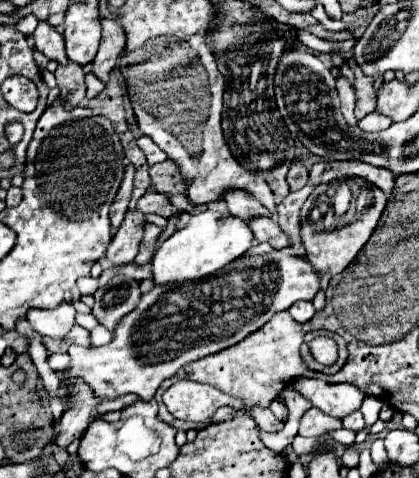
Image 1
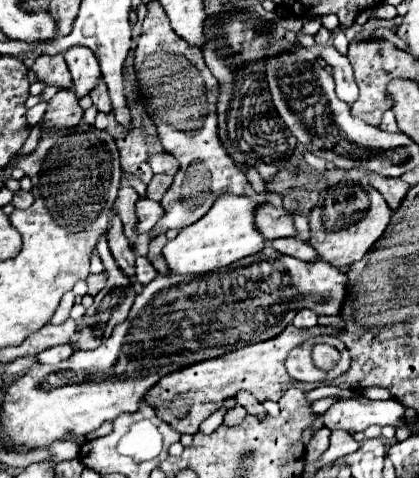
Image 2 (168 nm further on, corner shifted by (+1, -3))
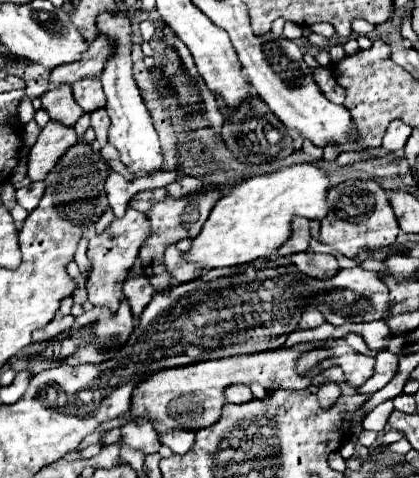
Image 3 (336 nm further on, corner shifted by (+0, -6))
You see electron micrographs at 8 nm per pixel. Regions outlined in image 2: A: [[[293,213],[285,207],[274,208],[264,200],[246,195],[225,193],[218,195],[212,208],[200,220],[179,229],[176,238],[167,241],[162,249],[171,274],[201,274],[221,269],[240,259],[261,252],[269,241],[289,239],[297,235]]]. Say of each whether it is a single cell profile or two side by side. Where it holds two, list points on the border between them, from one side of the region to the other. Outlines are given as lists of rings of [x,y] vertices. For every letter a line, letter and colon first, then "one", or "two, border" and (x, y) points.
A: two, border (264, 203), (256, 210), (254, 215), (256, 227), (264, 237)

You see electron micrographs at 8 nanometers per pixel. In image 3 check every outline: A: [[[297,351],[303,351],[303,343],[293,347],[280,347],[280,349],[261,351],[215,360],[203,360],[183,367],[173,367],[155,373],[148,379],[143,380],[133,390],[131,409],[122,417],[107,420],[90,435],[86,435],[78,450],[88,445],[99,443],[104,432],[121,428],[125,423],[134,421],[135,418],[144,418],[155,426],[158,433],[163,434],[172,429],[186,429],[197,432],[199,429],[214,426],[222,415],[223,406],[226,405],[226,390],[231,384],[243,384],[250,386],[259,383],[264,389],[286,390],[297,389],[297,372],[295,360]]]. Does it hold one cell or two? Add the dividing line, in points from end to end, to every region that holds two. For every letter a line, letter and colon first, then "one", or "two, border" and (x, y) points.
A: one

